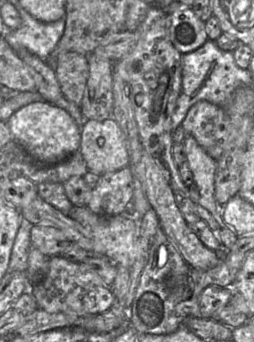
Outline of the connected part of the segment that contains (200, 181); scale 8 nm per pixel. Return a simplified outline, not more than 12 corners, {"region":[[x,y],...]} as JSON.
{"region":[[183,140],[199,199],[216,202],[217,161],[196,140]]}

